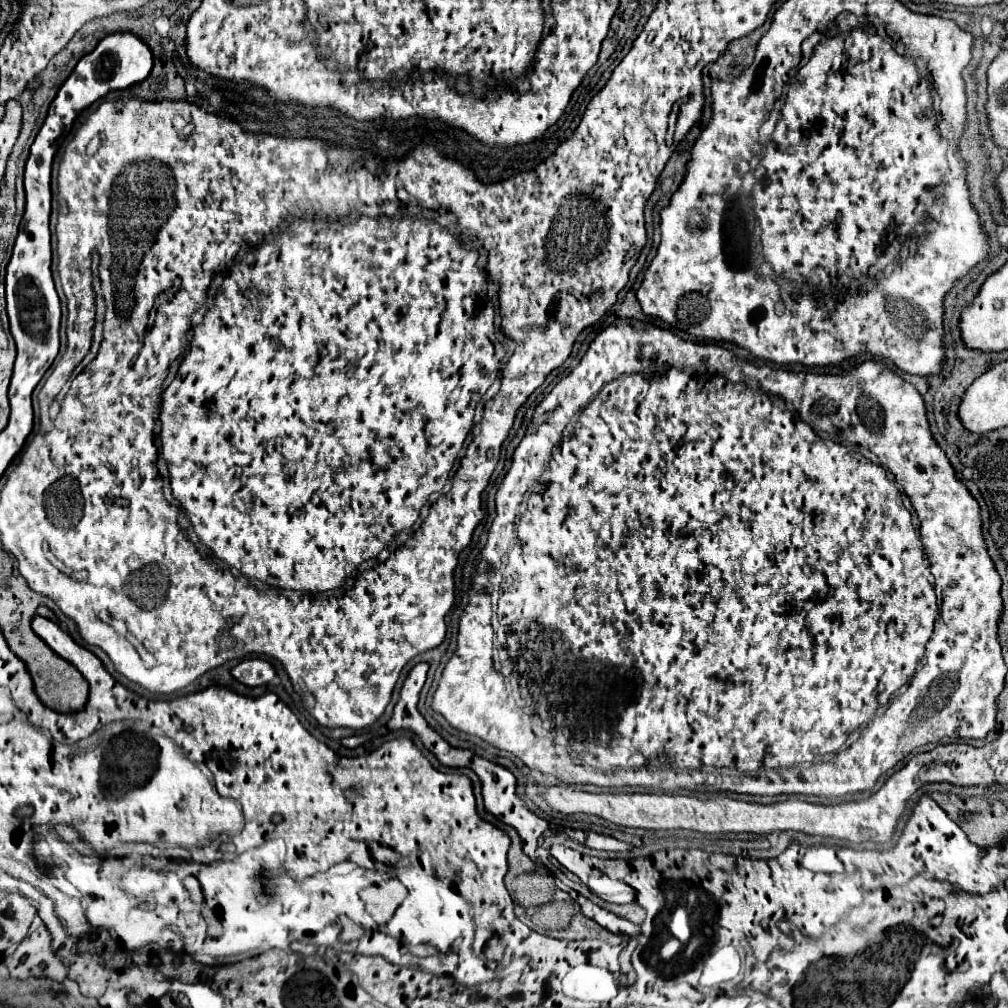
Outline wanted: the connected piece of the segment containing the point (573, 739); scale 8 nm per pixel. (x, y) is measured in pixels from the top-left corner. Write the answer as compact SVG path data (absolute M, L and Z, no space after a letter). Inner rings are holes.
M617 319L617 325L609 325L609 327L607 327L607 329L605 329L605 331L603 331L603 333L601 333L601 335L599 335L599 337L597 337L597 339L595 339L595 341L593 341L593 343L591 343L591 345L589 345L589 349L587 349L587 353L585 353L585 357L583 357L583 359L581 359L581 361L579 361L579 365L577 365L577 367L575 367L575 369L573 369L573 371L571 371L571 373L569 373L569 375L567 375L567 377L565 377L565 379L561 379L561 381L559 381L559 383L557 383L557 385L555 385L555 387L553 387L553 391L551 391L551 393L549 393L549 395L547 395L547 397L543 397L543 401L541 401L541 403L539 403L539 405L537 405L537 409L535 409L535 415L533 415L533 421L531 421L531 427L529 427L529 429L527 429L527 433L525 433L525 437L523 437L523 441L521 441L521 443L519 443L519 447L517 447L517 449L515 449L515 453L513 453L513 463L511 463L511 469L509 469L509 471L507 471L507 475L505 475L505 479L503 479L503 483L501 483L501 487L499 487L499 491L497 491L497 493L496 493L496 497L495 497L495 505L496 505L496 517L495 517L495 521L493 521L493 525L491 525L491 529L489 529L489 537L487 537L487 543L485 543L485 547L483 547L483 551L481 551L481 561L479 561L479 563L478 563L478 565L477 565L477 568L476 568L476 570L475 570L475 577L472 577L472 587L471 587L471 589L470 589L470 590L469 590L469 593L468 593L468 595L469 595L469 601L468 601L468 603L467 603L467 607L465 607L465 611L463 611L463 613L461 613L461 619L459 619L459 635L457 635L457 649L455 649L455 655L453 655L453 657L451 657L451 659L449 659L449 663L447 663L447 665L445 665L445 669L443 669L443 675L441 675L441 681L439 681L439 687L437 687L437 691L435 691L435 695L433 695L433 703L431 703L431 707L433 707L433 711L437 711L437 713L441 713L441 715L443 715L443 717L445 717L445 719L447 719L447 721L449 721L449 725L451 725L451 727L455 727L455 729L459 729L459 731L463 731L463 733L469 733L469 735L477 735L477 737L481 737L481 739L483 739L483 741L487 741L487 743L489 743L489 745L493 745L493 747L497 747L497 749L505 749L505 751L509 751L509 753L513 753L513 755L517 755L517 765L518 765L518 768L519 768L519 770L520 770L520 771L521 771L521 773L522 773L522 775L523 775L523 776L524 776L524 778L525 778L525 780L526 780L526 782L530 782L530 783L534 783L534 784L537 784L537 785L544 785L544 786L551 786L551 785L554 785L554 784L560 784L560 783L565 783L565 784L593 784L593 785L596 785L596 786L599 786L599 787L606 787L606 788L612 788L612 787L624 787L624 786L644 786L644 787L655 787L655 789L663 789L663 791L673 791L673 789L677 789L677 787L687 787L687 789L693 789L693 790L690 790L690 791L696 791L696 792L705 792L705 793L708 793L708 792L711 792L711 793L716 793L716 792L720 792L720 791L723 791L723 792L725 792L725 791L737 791L737 793L753 793L753 795L779 795L779 793L795 793L795 795L825 795L825 797L841 797L841 795L847 795L847 793L855 793L855 791L867 791L867 789L871 789L871 787L873 787L873 783L875 783L875 781L877 781L877 779L879 779L879 777L881 777L881 775L883 775L883 773L887 773L887 771L889 771L889 769L891 769L891 767L895 767L895 765L897 765L897 763L899 763L899 761L901 761L901 759L905 759L905 757L907 757L907 755L909 755L909 753L911 753L911 751L915 751L915 749L917 749L917 747L921 747L921 745L927 745L927 743L937 743L937 741L939 741L939 739L943 739L943 737L973 737L973 739L983 739L983 737L985 737L985 735L987 735L987 733L989 733L989 731L993 731L993 729L995 729L995 727L997 727L997 711L999 711L999 705L997 705L997 697L999 697L999 693L1001 693L1001 691L1003 691L1003 687L1005 687L1005 675L1007 675L1007 667L1005 667L1005 663L1003 663L1003 653L1001 653L1001 641L999 641L999 623L1001 623L1001 615L1003 615L1003 599L1001 599L1001 577L999 577L999 573L997 573L997 567L995 567L995 563L993 563L993 559L991 559L991 557L989 557L989 553L987 553L987 545L985 545L985 539L983 539L983 527L981 527L981 525L983 525L983 519L981 519L981 507L979 507L979 503L977 503L977 501L975 501L975 497L973 497L973 495L971 495L971 493L969 493L969 489L967 489L967 487L965 487L965 485L963 485L963 483L961 483L961 479L959 479L959 475L957 475L957 471L955 471L955 469L953 469L953 465L951 465L951 463L949 463L949 459L947 459L947 455L945 455L945 451L943 451L943 449L941 449L941 447L939 447L939 445L937 445L937 441L935 441L935 439L933 439L933 433L931 433L931 427L929 427L929 421L927 421L927 409L925 409L925 401L923 401L923 397L921 397L921 395L919 395L919 391L917 391L917 389L915 389L915 387L913 387L913 385L911 385L911 383L907 383L907 381L905 381L905 379L901 379L901 377L899 377L899 375L897 375L897 373L893 373L893 371L891 371L891 369L887 369L887 367L885 367L885 365L883 365L883 363L879 363L879 361L865 361L865 363L861 363L861 365L857 365L857 367L853 367L853 369L851 369L851 371L847 371L847 373L845 373L845 375L813 375L813 373L789 373L789 371L783 371L783 369L771 369L771 367L755 367L755 365L749 365L749 363L741 363L741 361L735 361L735 359L733 359L733 357L729 357L729 355L727 355L727 363L725 363L725 353L723 353L723 349L721 349L721 347L715 347L715 345L709 345L709 343L693 343L693 341L683 341L683 339L679 339L679 337L677 337L677 335L673 335L673 333L671 333L671 331L665 331L665 329L659 329L659 327L655 327L655 325L651 325L651 323L643 323L643 321L623 321L623 319ZM729 371L739 371L739 373L741 373L741 379L739 379L739 381L729 381L729 379L727 379L727 375L725 375L725 373L729 373ZM579 411L581 411L581 417L577 417L577 421L573 421L573 425L569 425L569 429L565 429L565 425L567 425L567 423L569 423L569 421L571 421L571 419L573 419L573 415L577 415L577 413L579 413ZM835 441L837 441L837 443L847 443L847 445L857 445L857 447L865 447L865 449L869 449L869 451L871 451L871 453L875 453L875 455L877 455L877 459L879 459L879 463L881 463L881 465L883 465L883 467L885 467L885 469L887 469L887 471L891 471L891 473L893 473L893 477L895 477L895 481L897 481L897 483L899 483L899 485L903 485L903 489L905 489L905 493L907 493L907 495L909 495L909 499L911 499L911 505L913 505L913 509L915 509L915 513L917 513L917 517L919 517L919 523L921 523L921 539L919 539L919 537L917 537L917 533L915 533L915 531L913 531L913 523L911 523L911 513L909 513L909 511L907 511L907 509L905 509L905 505L903 505L903 501L901 501L901 493L899 493L899 489L897 489L897 485L895 485L895 483L893 483L893 481L891 481L891 479L889 479L889 477L887 477L887 471L885 471L885 469L883 469L883 467L881 467L881 465L877 465L877 463L873 463L873 461L871 461L871 459L867 459L867 457L865 457L865 455L861 455L861 453L859 453L859 451L855 451L855 449L849 449L849 447L847 447L847 445L837 445L837 443L835 443ZM512 546L513 546L513 549L511 549L511 551L509 551L509 555L507 555L507 559L505 559L505 571L503 571L503 579L501 579L501 591L499 591L499 593L501 593L501 597L499 597L499 601L497 601L497 623L499 623L499 627L497 627L497 645L499 645L499 659L501 659L501 665L503 665L503 669L501 669L501 673L503 673L503 675L505 675L505 677L507 677L507 681L509 681L509 683L511 683L511 689L513 689L513 695L515 695L515 699L517 699L517 705L519 705L519 707L521 707L521 709L523 709L523 711L525 711L525 713L529 713L529 715L533 715L533 717L535 717L535 719L533 719L533 729L531 729L531 717L529 717L529 715L525 715L525 713L523 713L523 711L519 711L519 709L515 709L515 707L511 707L511 705L509 705L509 701L507 701L507 693L505 693L505 691L507 691L507 681L505 681L505 677L503 677L503 675L501 675L501 673L499 673L499 671L495 671L495 667L493 667L493 633L495 633L495 631L493 631L493 625L491 625L491 617L493 617L493 611L491 611L491 581L490 581L490 580L491 580L491 577L493 577L493 575L494 575L494 574L496 574L496 572L497 572L497 571L499 571L499 569L501 569L501 566L502 566L502 565L503 565L503 559L504 559L504 557L505 557L505 551L507 551L507 549L509 549L509 547L512 547ZM859 727L860 727L860 733L859 733L859 739L857 739L857 741L855 741L855 740L854 740L854 742L855 742L855 743L854 743L854 742L853 742L853 741L852 741L852 740L850 740L850 739L851 739L851 738L850 738L850 737L849 737L849 735L851 735L851 733L853 733L853 732L854 732L854 734L858 734L858 732L857 732L857 731L856 731L856 730L855 730L855 729L859 729Z

